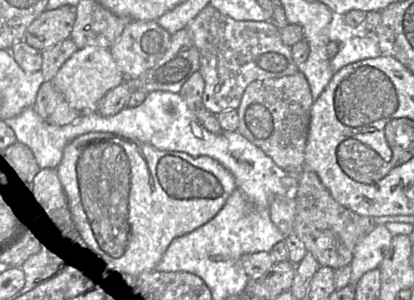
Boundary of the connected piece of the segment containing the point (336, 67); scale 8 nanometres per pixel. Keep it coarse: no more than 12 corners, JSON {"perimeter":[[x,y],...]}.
{"perimeter":[[353,37],[331,58],[334,74],[382,56],[377,40]]}

